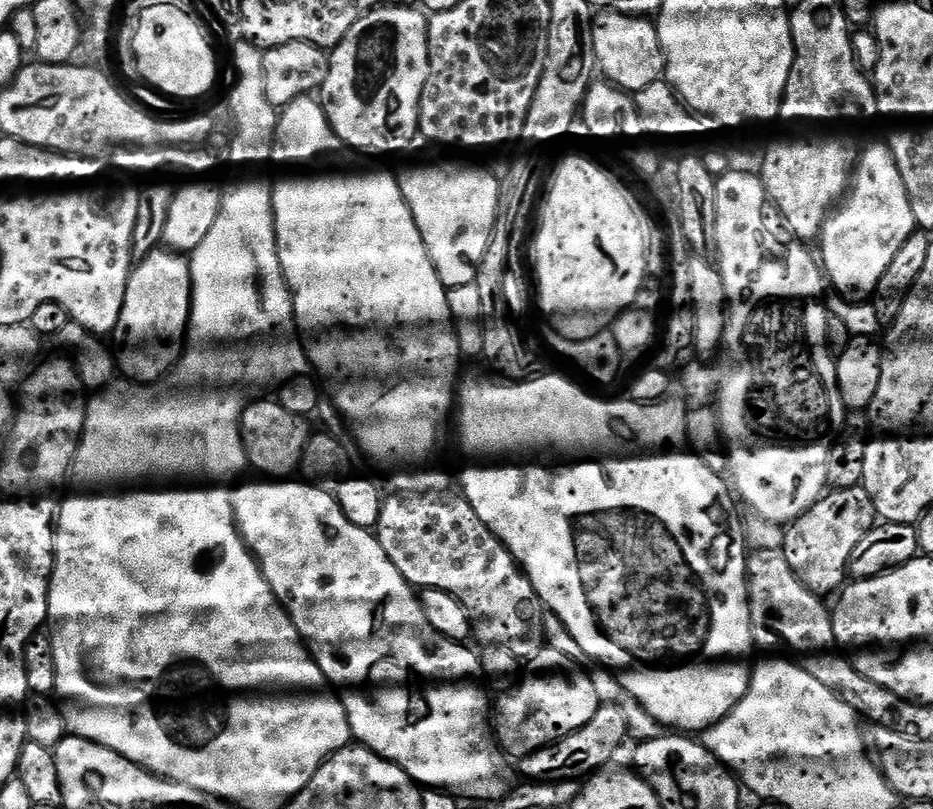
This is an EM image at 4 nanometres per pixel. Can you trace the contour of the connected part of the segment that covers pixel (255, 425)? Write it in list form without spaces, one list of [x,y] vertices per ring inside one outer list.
[[[275,399],[249,403],[240,415],[240,437],[244,443],[244,454],[252,464],[268,478],[288,478],[292,471],[304,463],[304,451],[308,445],[309,421],[298,414],[290,414]]]

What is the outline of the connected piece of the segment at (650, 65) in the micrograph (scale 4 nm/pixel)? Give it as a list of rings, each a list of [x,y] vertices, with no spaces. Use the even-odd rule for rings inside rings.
[[[604,10],[593,19],[592,29],[594,30],[596,67],[601,73],[605,72],[605,74],[608,75],[605,77],[617,87],[624,89],[630,94],[635,94],[642,90],[646,90],[646,86],[658,82],[665,75],[664,51],[660,45],[656,25],[651,19],[645,18],[640,14]]]

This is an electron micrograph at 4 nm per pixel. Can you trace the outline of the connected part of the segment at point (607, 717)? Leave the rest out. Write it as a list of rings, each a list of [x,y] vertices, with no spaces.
[[[601,703],[600,708],[590,718],[586,726],[582,726],[574,734],[562,738],[549,748],[539,748],[534,754],[519,757],[520,772],[525,781],[541,784],[557,784],[560,780],[580,780],[603,769],[604,764],[620,748],[620,743],[630,736],[630,720],[616,704]]]

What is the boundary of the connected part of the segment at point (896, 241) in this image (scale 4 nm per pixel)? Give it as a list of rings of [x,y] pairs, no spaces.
[[[887,143],[872,144],[865,152],[859,153],[852,173],[852,183],[846,195],[820,229],[818,256],[822,261],[822,271],[827,283],[831,287],[833,284],[836,287],[833,289],[845,298],[871,297],[878,282],[882,282],[882,273],[885,272],[886,266],[890,266],[890,262],[898,254],[898,249],[914,231],[917,231],[917,227],[914,213],[910,211],[910,198],[906,198],[906,186],[902,186],[902,174],[898,174],[898,166],[894,162],[892,152]]]

